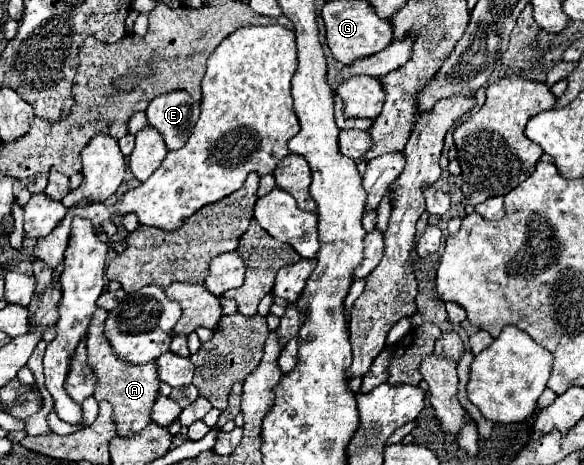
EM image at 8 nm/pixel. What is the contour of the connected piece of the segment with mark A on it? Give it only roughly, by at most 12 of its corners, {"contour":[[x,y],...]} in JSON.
{"contour":[[99,308],[87,334],[95,400],[113,404],[119,436],[151,422],[159,396],[155,360],[129,364],[105,336]]}

